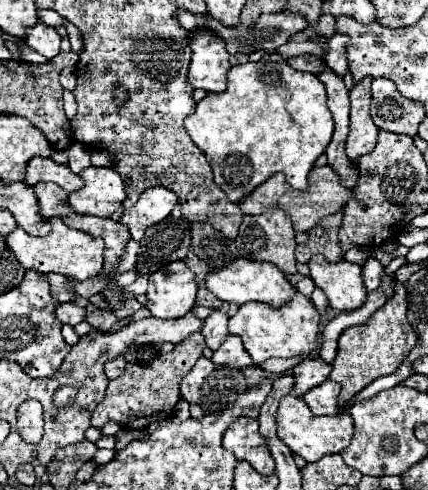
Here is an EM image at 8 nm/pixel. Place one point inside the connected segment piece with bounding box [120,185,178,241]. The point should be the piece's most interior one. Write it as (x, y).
(155, 204)

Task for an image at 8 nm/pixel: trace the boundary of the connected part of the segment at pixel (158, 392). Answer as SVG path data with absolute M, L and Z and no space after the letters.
M194 333L178 343L168 355L158 355L154 361L148 363L128 363L126 373L108 383L106 397L92 413L92 427L104 427L108 421L116 421L124 427L144 429L154 421L164 421L172 417L174 405L180 399L180 379L186 377L186 373L194 367L204 347L204 335Z

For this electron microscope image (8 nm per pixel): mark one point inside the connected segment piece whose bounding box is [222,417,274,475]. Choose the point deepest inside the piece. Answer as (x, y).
(242, 437)

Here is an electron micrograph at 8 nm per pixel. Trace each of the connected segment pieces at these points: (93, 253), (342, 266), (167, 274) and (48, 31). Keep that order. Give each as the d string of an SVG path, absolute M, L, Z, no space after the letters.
M50 217L50 233L44 237L30 235L22 227L16 227L10 235L6 235L6 247L16 255L18 263L24 269L34 269L40 273L60 273L68 275L80 281L86 281L102 271L102 253L104 253L104 241L100 237L92 237L88 233L70 229L62 223L62 219Z
M314 255L308 261L308 267L312 281L324 291L332 309L354 311L364 305L368 291L360 265L348 261L328 263L322 255Z
M174 261L148 279L146 307L158 319L176 319L186 315L196 303L196 275L184 261Z
M38 23L34 27L30 27L30 31L26 31L26 39L24 43L34 49L36 53L44 55L46 59L54 59L60 53L60 35L54 27L48 27L44 23Z

